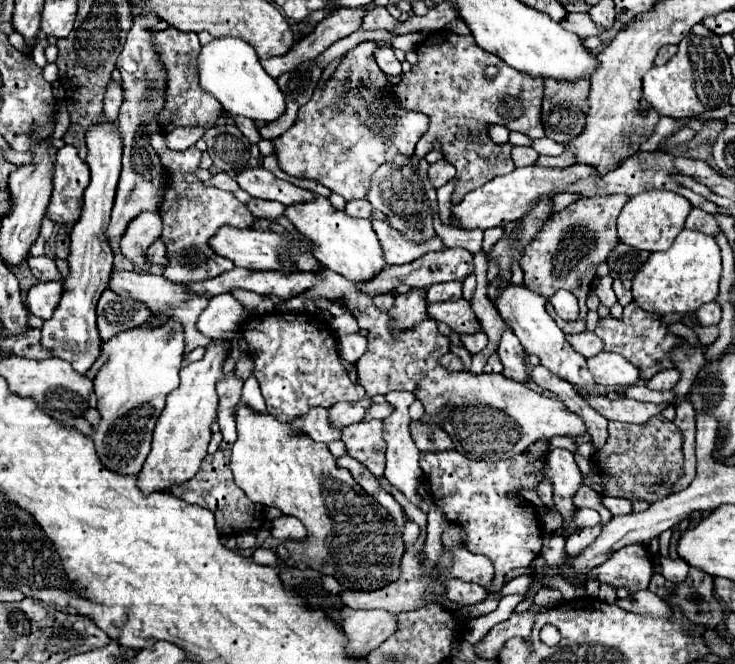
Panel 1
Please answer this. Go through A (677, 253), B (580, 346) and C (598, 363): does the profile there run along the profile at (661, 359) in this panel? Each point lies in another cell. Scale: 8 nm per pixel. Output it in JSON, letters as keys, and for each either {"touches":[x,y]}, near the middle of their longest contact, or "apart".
{"A":{"touches":[644,309]},"B":{"touches":[599,339]},"C":{"touches":[627,359]}}

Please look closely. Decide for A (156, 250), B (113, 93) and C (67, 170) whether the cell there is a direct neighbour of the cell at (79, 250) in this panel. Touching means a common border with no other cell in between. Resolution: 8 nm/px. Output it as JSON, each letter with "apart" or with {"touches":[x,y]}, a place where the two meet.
{"A":"apart","B":{"touches":[110,121]},"C":{"touches":[84,191]}}

